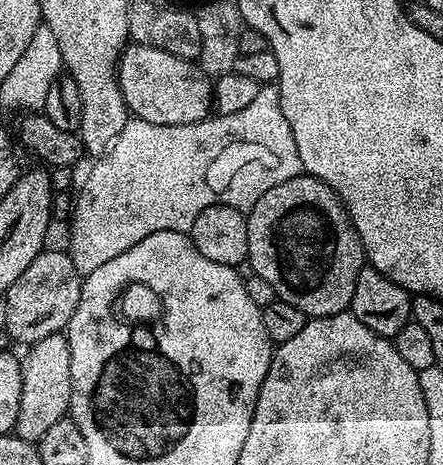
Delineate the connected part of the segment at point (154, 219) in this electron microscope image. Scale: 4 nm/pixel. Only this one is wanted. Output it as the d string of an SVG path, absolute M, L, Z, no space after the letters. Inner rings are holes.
M262 88L258 96L242 112L216 114L194 124L150 124L150 120L129 117L126 128L114 140L114 144L106 153L99 155L88 173L80 192L73 203L72 236L82 242L82 252L86 256L96 250L96 198L100 202L108 202L112 210L120 210L120 243L119 249L125 250L138 240L146 240L154 232L167 230L191 231L195 218L203 209L211 205L229 205L240 211L251 210L252 205L270 188L282 184L286 180L301 173L298 144L294 144L294 132L290 132L290 124L286 124L286 116L282 116L282 104L279 93L272 88Z

